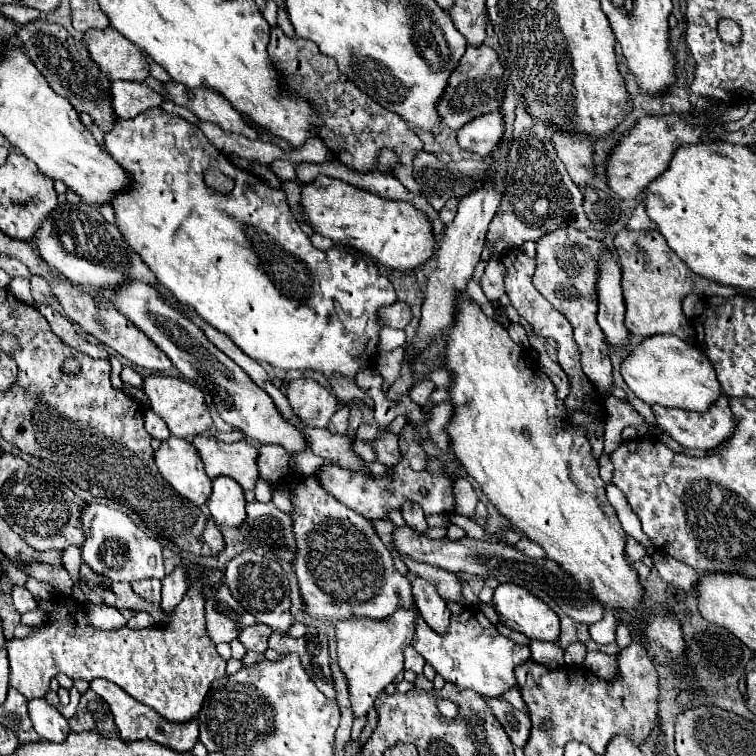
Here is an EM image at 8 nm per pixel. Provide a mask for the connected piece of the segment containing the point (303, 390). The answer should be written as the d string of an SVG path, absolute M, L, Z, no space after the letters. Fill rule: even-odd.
M312 379L290 381L286 397L288 397L294 413L308 427L324 429L338 407L336 397L324 385L312 381Z

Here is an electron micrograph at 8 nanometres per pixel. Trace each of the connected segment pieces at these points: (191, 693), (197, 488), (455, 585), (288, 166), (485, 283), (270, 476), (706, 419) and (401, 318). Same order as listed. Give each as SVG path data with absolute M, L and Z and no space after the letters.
M194 583L182 603L172 613L172 623L166 627L152 627L152 629L138 629L132 631L128 627L100 631L92 629L86 621L86 611L80 607L72 597L56 599L58 609L50 615L50 621L40 627L34 635L26 639L12 639L8 641L8 657L10 657L10 687L18 689L26 699L44 697L50 691L50 679L58 673L64 673L72 679L108 679L124 689L136 701L152 707L158 715L168 721L184 723L198 715L204 697L214 683L214 679L222 677L226 671L226 661L216 653L214 643L206 637L206 621L204 621L204 601L202 601L202 585Z
M170 437L156 451L160 475L188 501L202 507L212 491L212 481L202 469L202 461L192 443Z
M400 555L400 557L406 563L410 573L416 573L416 575L424 577L426 581L430 581L446 601L458 601L458 603L462 603L462 597L460 597L460 579L458 579L456 573L450 573L450 571L444 571L444 569L426 565L426 563L414 563L408 555Z
M278 159L272 163L272 171L280 177L280 179L296 179L296 165L292 161L286 159Z
M490 259L486 271L480 279L480 287L482 287L484 295L488 297L488 301L498 301L504 295L504 275L506 275L506 269L504 269L502 261Z
M258 445L258 479L276 487L288 471L290 457L292 455L282 445Z
M720 395L720 399L708 407L708 411L704 413L696 413L696 411L684 411L684 409L668 409L668 407L658 407L654 405L654 417L656 417L656 425L668 433L674 441L678 441L684 447L690 449L714 449L718 447L722 441L726 441L726 437L730 437L732 429L734 429L734 417L730 413L728 407L728 395Z
M392 303L388 307L378 309L378 325L380 327L392 327L392 329L404 329L408 321L412 319L410 307L406 303Z

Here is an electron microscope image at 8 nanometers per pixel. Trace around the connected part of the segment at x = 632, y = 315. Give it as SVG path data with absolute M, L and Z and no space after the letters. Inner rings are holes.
M622 229L614 239L616 253L624 259L624 301L626 301L626 319L624 325L634 335L676 335L688 343L694 341L694 331L688 317L682 311L682 299L690 293L734 297L740 291L734 287L718 285L696 275L672 249L666 245L664 237L658 231L630 231Z

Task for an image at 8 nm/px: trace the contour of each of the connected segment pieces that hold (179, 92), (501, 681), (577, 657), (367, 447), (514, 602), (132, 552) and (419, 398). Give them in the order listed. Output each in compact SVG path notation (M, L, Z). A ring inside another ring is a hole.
M168 81L162 85L164 85L168 97L176 105L192 111L198 119L212 121L212 123L220 125L224 131L240 133L240 135L246 135L248 139L258 139L258 133L244 123L242 115L218 91L208 89L208 87L188 89L186 85L182 85L178 81Z
M466 607L460 615L452 615L446 633L436 633L420 617L414 621L414 641L412 647L426 659L428 665L436 669L444 681L452 681L462 689L472 689L484 697L500 697L506 689L516 687L514 667L530 659L528 645L518 645L512 639L498 633L498 629L484 617L478 607Z
M576 641L572 645L566 647L566 653L564 653L564 661L566 665L582 665L582 657L586 655L586 645Z
M355 441L353 443L353 451L360 456L365 462L375 462L376 455L372 446L372 442Z
M498 585L492 605L506 627L524 633L528 639L556 641L560 635L558 615L520 585Z
M84 505L80 513L80 529L84 533L82 561L96 573L112 581L138 581L138 579L164 579L162 545L148 537L132 519L106 505Z
M420 381L420 383L416 383L416 385L410 389L408 397L410 397L416 405L424 407L426 401L430 399L430 393L432 393L432 391L434 391L434 383L430 383L430 381Z

